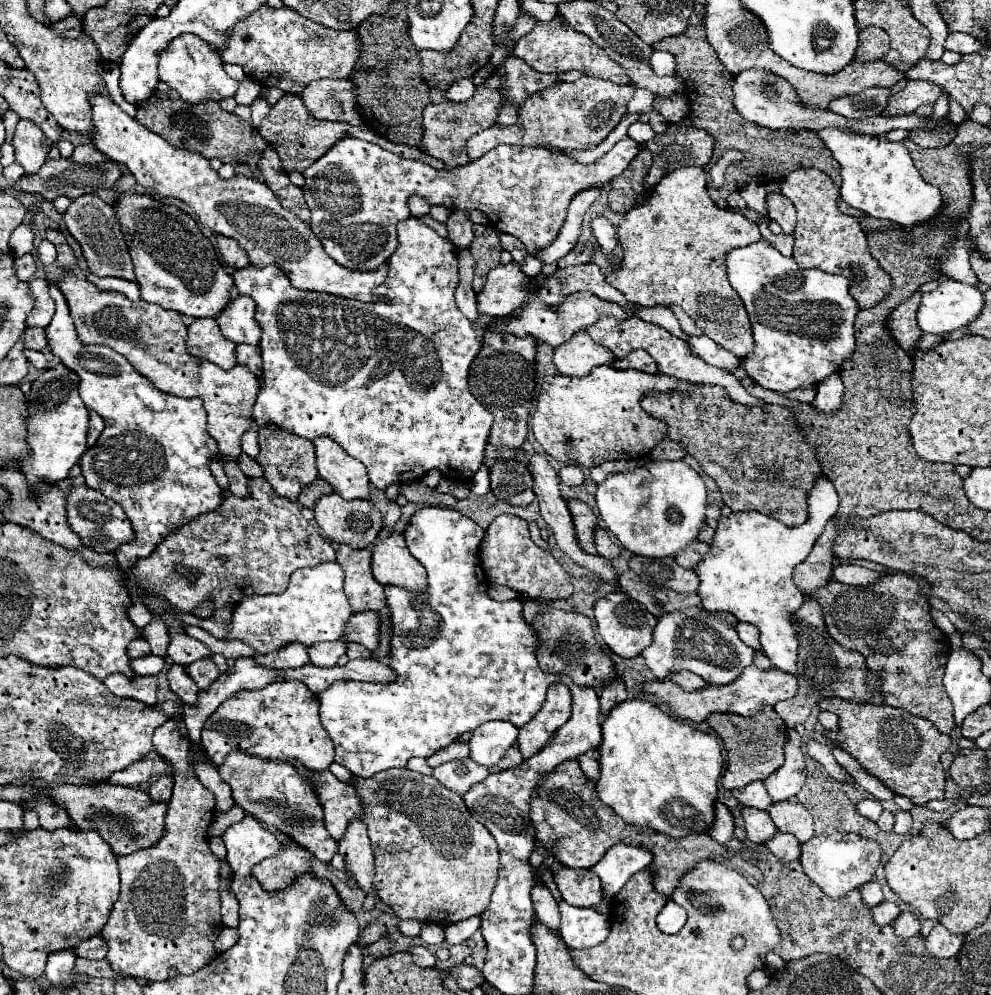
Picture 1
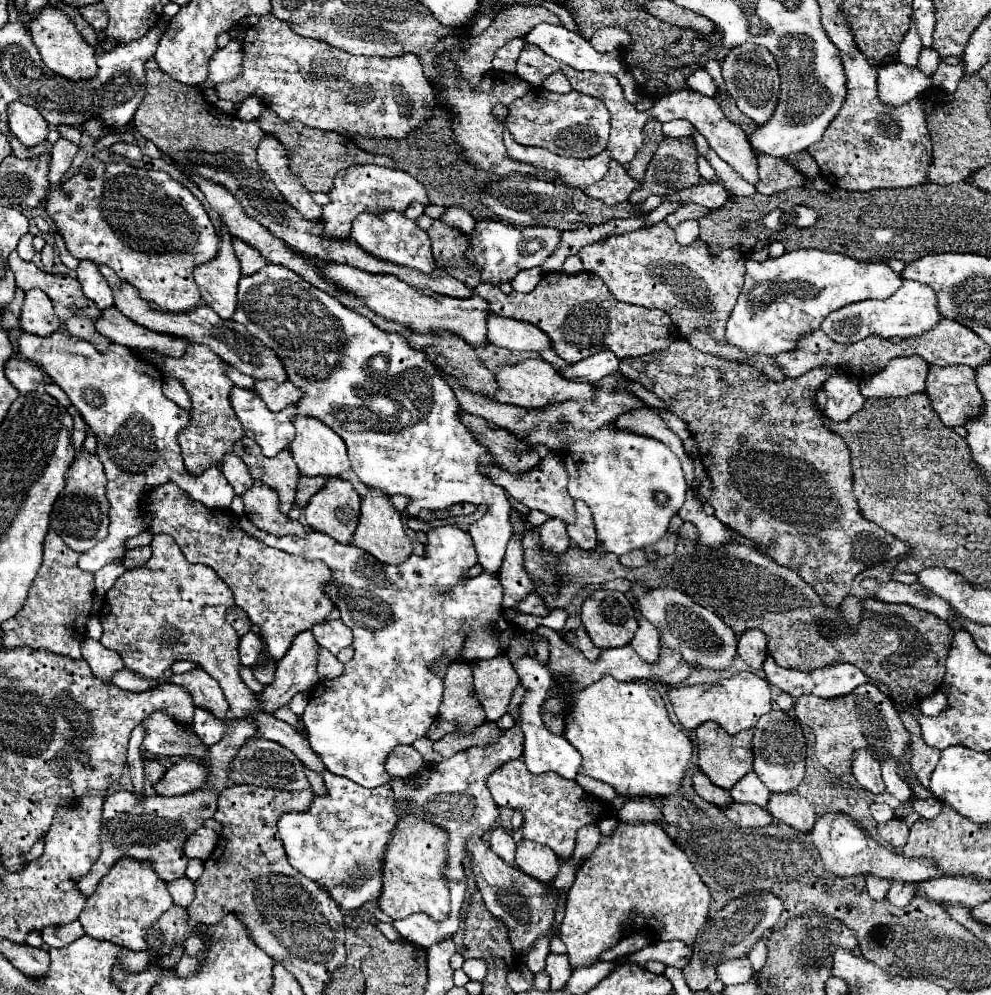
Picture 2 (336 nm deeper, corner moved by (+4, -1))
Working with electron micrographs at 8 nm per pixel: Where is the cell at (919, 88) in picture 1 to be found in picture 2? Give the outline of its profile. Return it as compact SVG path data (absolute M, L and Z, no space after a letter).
M923 48L921 54L919 54L919 64L917 64L917 66L919 66L925 74L931 76L931 74L937 70L939 62L941 62L941 56L937 54L937 50L933 50L933 48Z

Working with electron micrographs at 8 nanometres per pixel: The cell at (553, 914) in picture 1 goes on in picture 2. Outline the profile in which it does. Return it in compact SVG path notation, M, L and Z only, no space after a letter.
M493 828L489 832L489 844L493 852L497 852L507 864L515 866L515 840L507 828Z

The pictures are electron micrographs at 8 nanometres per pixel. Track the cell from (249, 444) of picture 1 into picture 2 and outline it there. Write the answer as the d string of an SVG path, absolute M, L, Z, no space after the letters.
M205 344L189 346L189 350L181 358L165 358L163 370L165 376L179 380L189 392L191 422L187 430L181 430L181 434L177 434L177 442L181 448L185 468L189 470L189 474L199 476L207 468L219 466L223 456L233 452L233 444L245 436L243 426L229 402L229 388L233 388L233 382L223 372L225 362Z

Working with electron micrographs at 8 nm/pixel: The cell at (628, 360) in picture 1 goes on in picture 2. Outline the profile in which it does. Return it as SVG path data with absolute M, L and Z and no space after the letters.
M605 350L605 352L597 352L577 364L571 364L567 368L559 368L557 372L569 380L577 380L577 382L589 382L595 384L599 382L605 374L613 374L619 370L619 360L613 352Z

